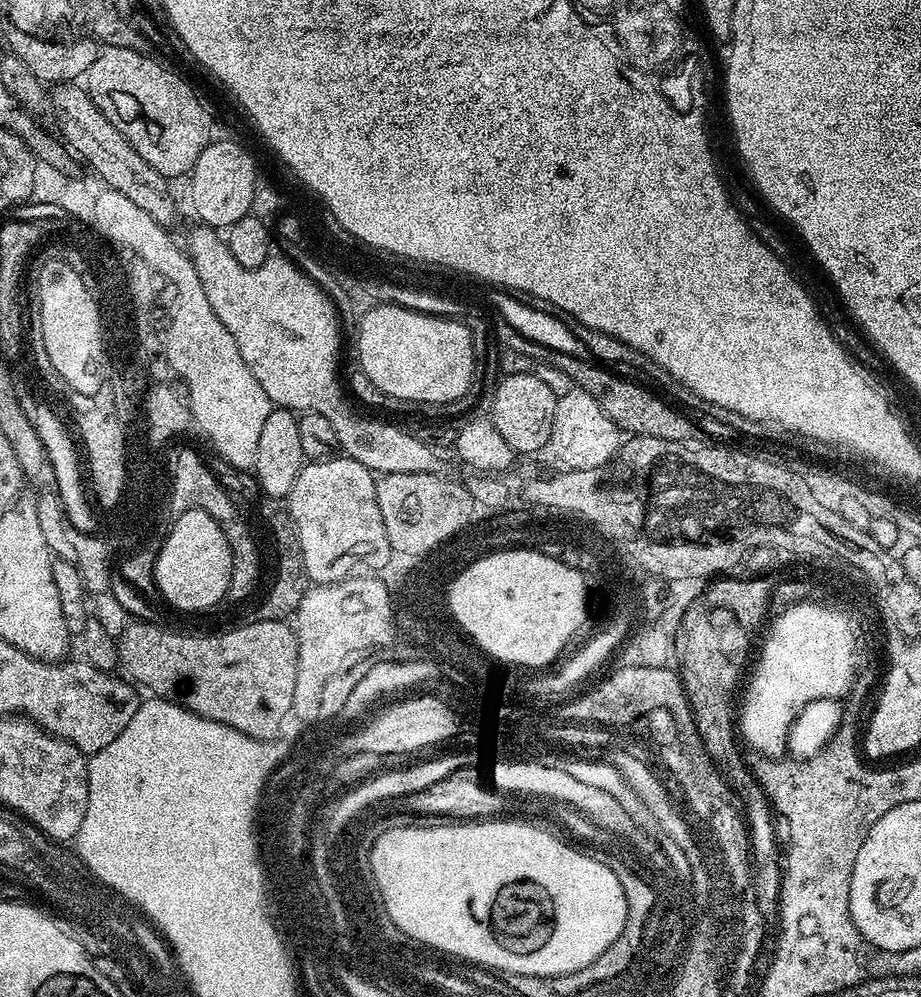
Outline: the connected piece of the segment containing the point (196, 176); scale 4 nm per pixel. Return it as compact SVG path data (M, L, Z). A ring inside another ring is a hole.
M236 139L232 142L208 144L190 173L192 180L192 208L201 225L217 230L226 230L238 218L249 215L254 202L254 190L258 183L256 160Z

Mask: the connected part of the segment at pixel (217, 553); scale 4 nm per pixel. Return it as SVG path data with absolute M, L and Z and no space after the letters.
M190 508L171 524L168 536L156 556L154 575L156 585L165 601L184 612L200 612L212 608L227 597L232 573L232 555L226 542L226 534L206 514Z

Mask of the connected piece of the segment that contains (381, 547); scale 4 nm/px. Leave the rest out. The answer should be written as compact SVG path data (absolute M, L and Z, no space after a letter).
M345 456L311 461L300 469L288 495L288 515L296 528L304 571L311 583L338 584L353 575L357 565L375 567L392 560L375 481L368 468Z

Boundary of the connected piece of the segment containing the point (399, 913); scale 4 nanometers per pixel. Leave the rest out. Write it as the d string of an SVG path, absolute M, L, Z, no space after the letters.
M488 818L485 824L464 824L468 822L444 822L448 824L440 824L437 828L411 828L405 826L402 828L390 830L388 833L382 834L372 844L370 851L366 856L368 861L367 867L372 873L373 882L377 884L377 888L381 894L381 901L384 903L386 914L394 922L394 926L398 926L410 938L414 938L419 944L427 944L429 948L437 948L439 952L448 952L450 955L459 958L461 961L473 960L476 964L485 964L488 968L497 968L500 974L534 974L535 976L565 976L571 972L581 972L591 969L594 958L598 958L598 954L602 954L602 950L606 950L614 942L614 938L618 938L618 934L622 934L622 930L626 926L626 894L622 894L622 882L618 882L618 878L614 878L614 870L608 868L607 863L603 859L595 860L592 856L587 856L584 852L579 852L576 848L571 848L568 842L557 838L553 833L545 830L543 827L535 828L532 824L519 824L516 820L496 820L500 818Z

